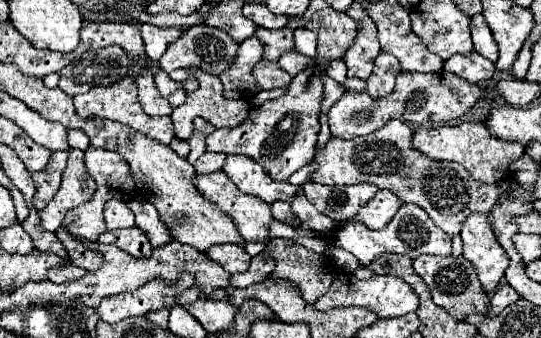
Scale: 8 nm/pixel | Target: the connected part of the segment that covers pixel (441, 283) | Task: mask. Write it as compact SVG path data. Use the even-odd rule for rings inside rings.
M418 256L414 260L414 270L430 288L432 300L446 308L454 318L464 320L466 314L484 314L490 304L488 294L482 290L474 266L464 256Z

